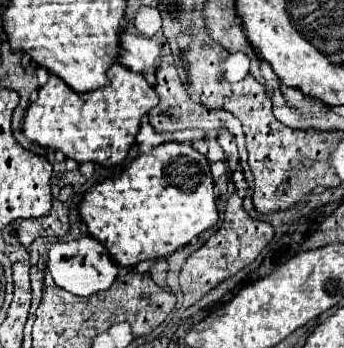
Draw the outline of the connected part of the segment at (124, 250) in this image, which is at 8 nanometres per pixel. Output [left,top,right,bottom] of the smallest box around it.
[80,142,218,266]

